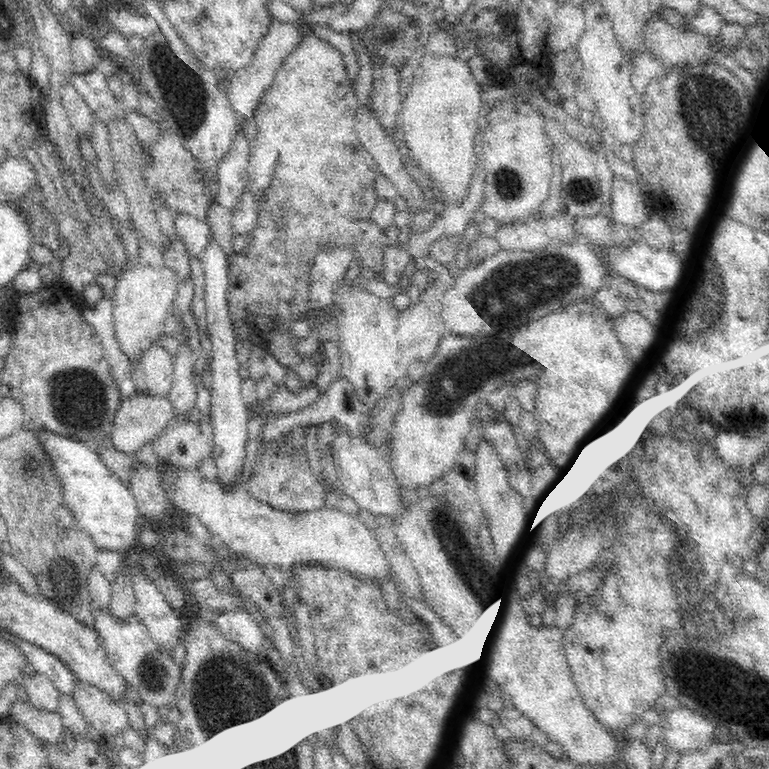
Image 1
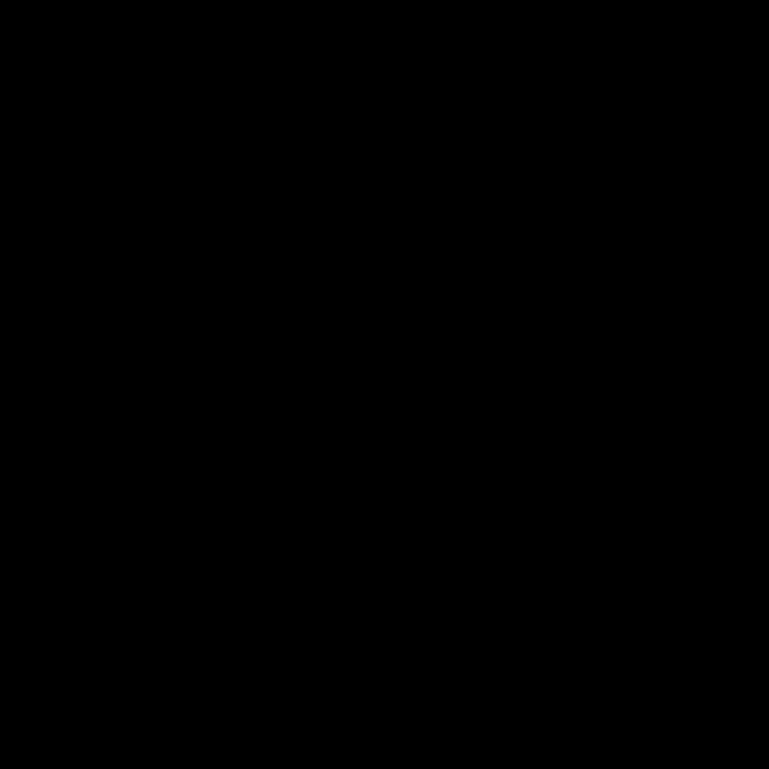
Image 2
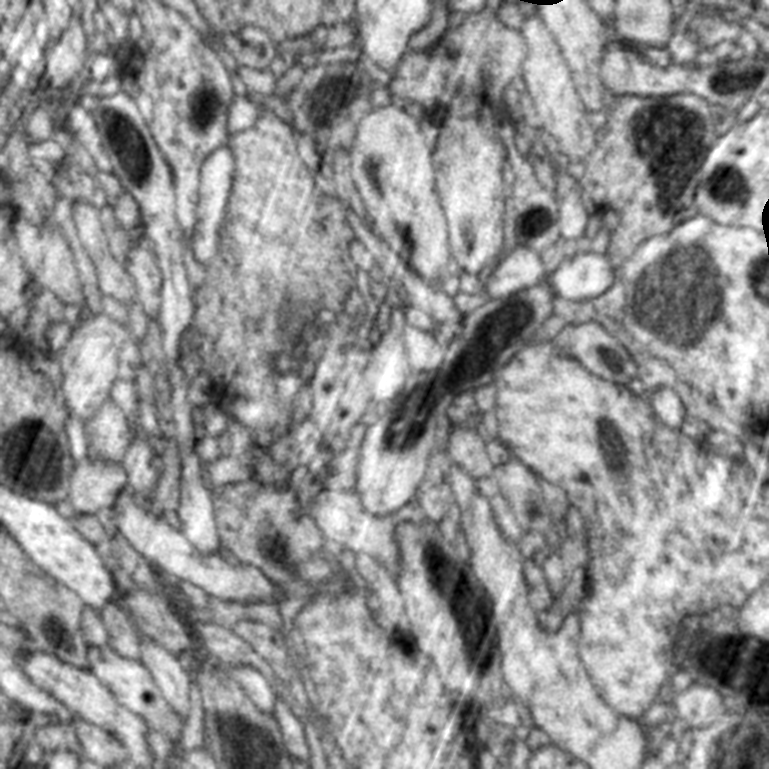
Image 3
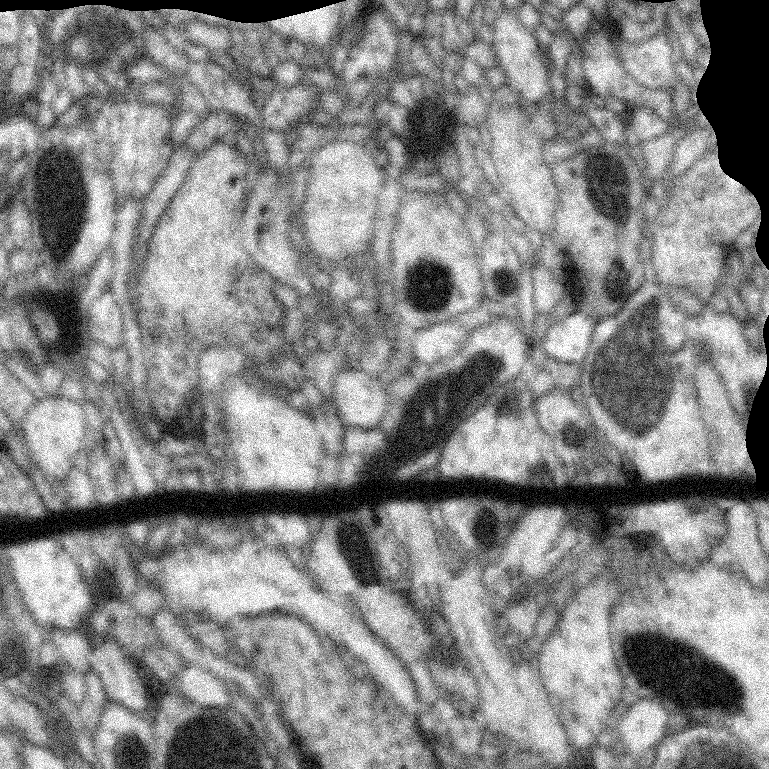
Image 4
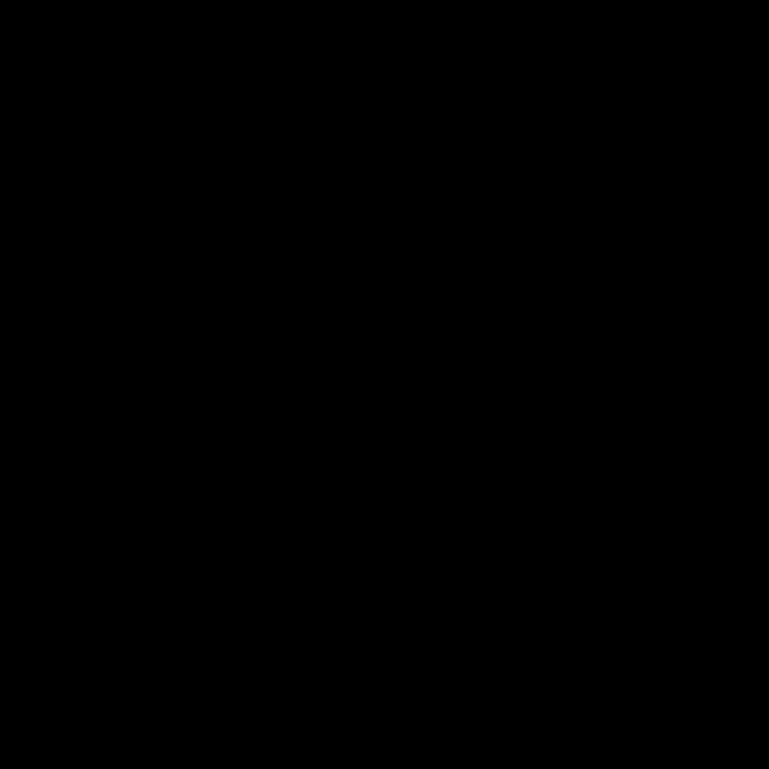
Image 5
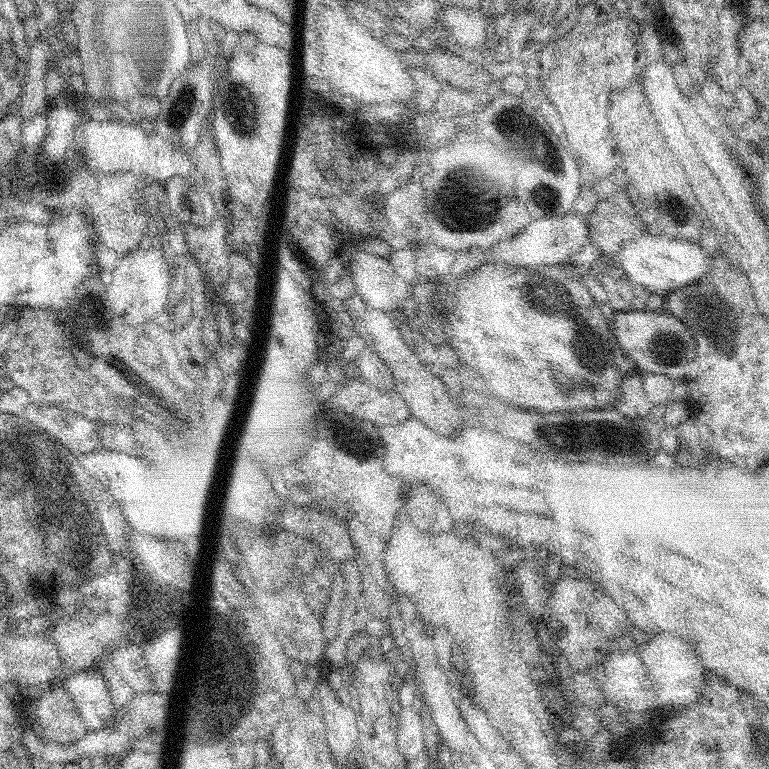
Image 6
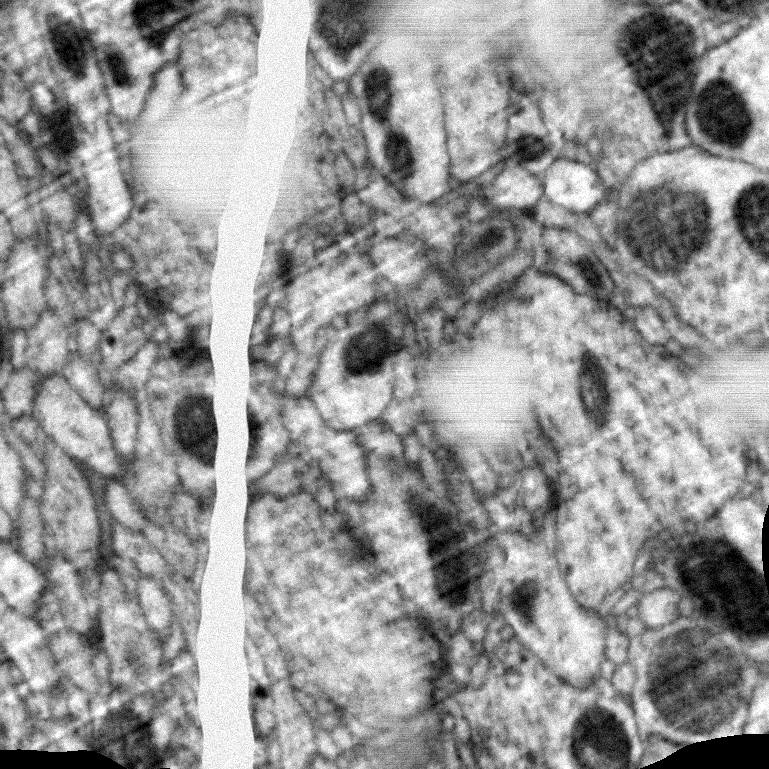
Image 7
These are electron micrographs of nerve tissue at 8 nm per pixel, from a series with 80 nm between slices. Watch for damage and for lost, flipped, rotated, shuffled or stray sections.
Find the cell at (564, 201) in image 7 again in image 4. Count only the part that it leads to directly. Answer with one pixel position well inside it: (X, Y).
(573, 339)

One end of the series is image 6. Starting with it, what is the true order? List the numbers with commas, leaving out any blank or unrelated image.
6, 4, 1, 3, 7

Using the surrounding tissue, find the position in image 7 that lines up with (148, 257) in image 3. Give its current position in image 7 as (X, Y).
(83, 166)

